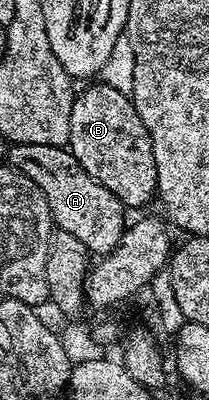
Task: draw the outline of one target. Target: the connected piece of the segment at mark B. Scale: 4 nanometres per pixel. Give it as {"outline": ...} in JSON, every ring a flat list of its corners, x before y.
{"outline":[[101,84,88,87,83,94,81,91,72,104,68,148,74,153,76,160,80,160,80,168,84,168,84,172,88,172,92,180,104,184,104,188,108,188,112,196,120,199,123,206,133,208,142,206,145,202,155,201,158,192,156,156,152,152,148,128,144,128,144,120,140,120,130,95,116,92,116,88,108,88]]}

